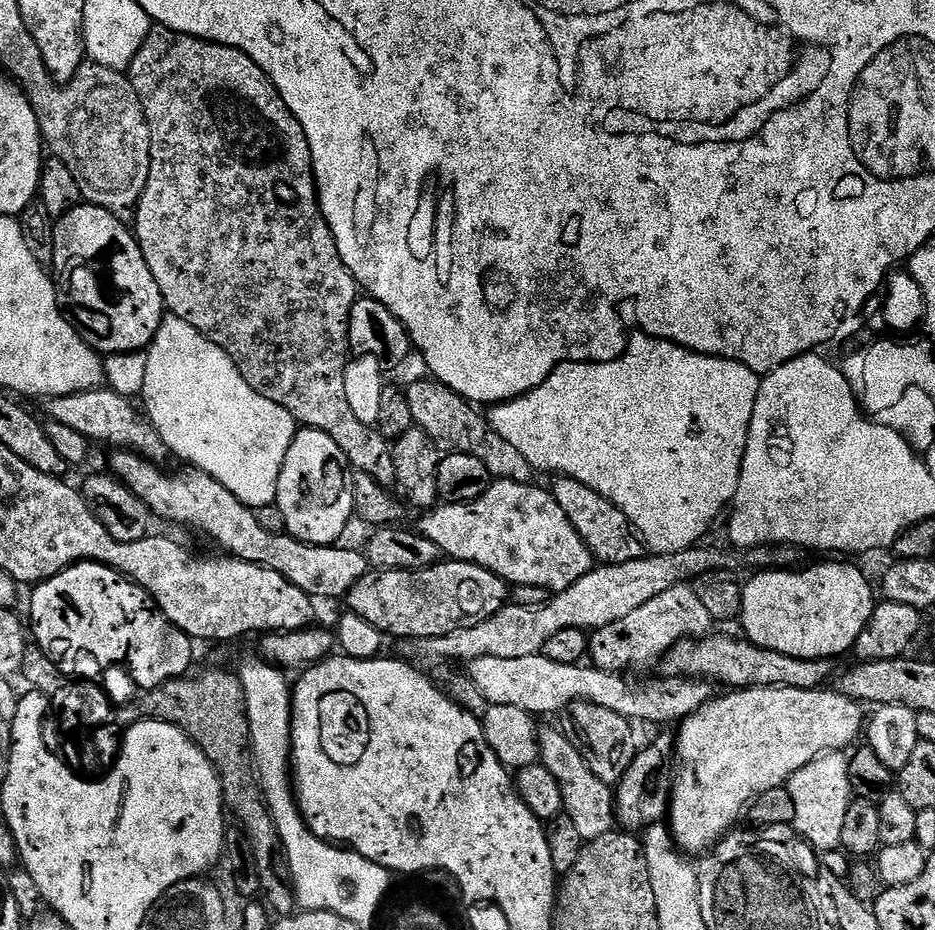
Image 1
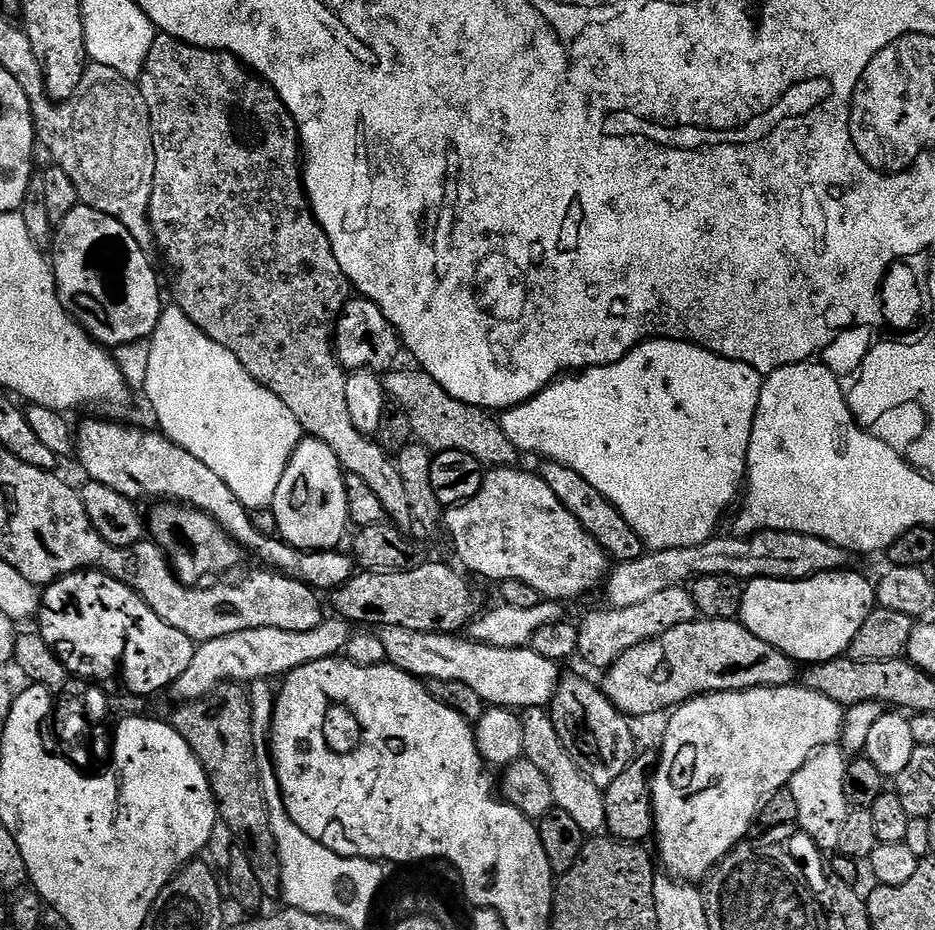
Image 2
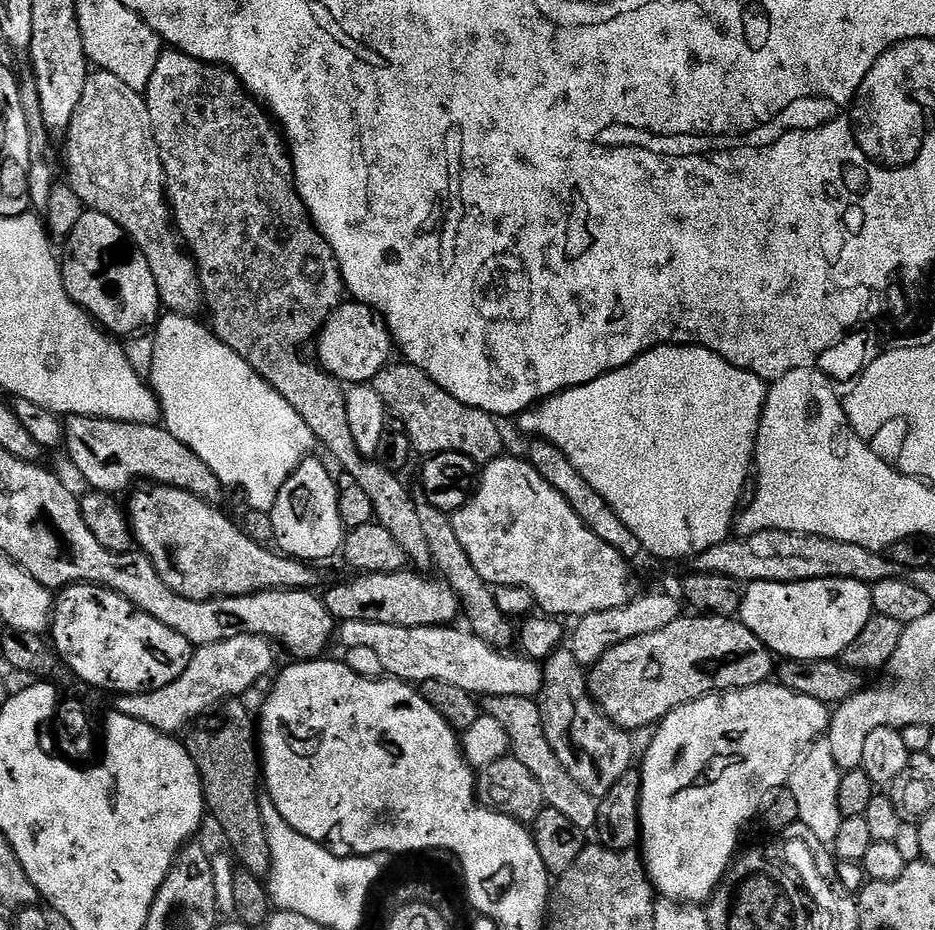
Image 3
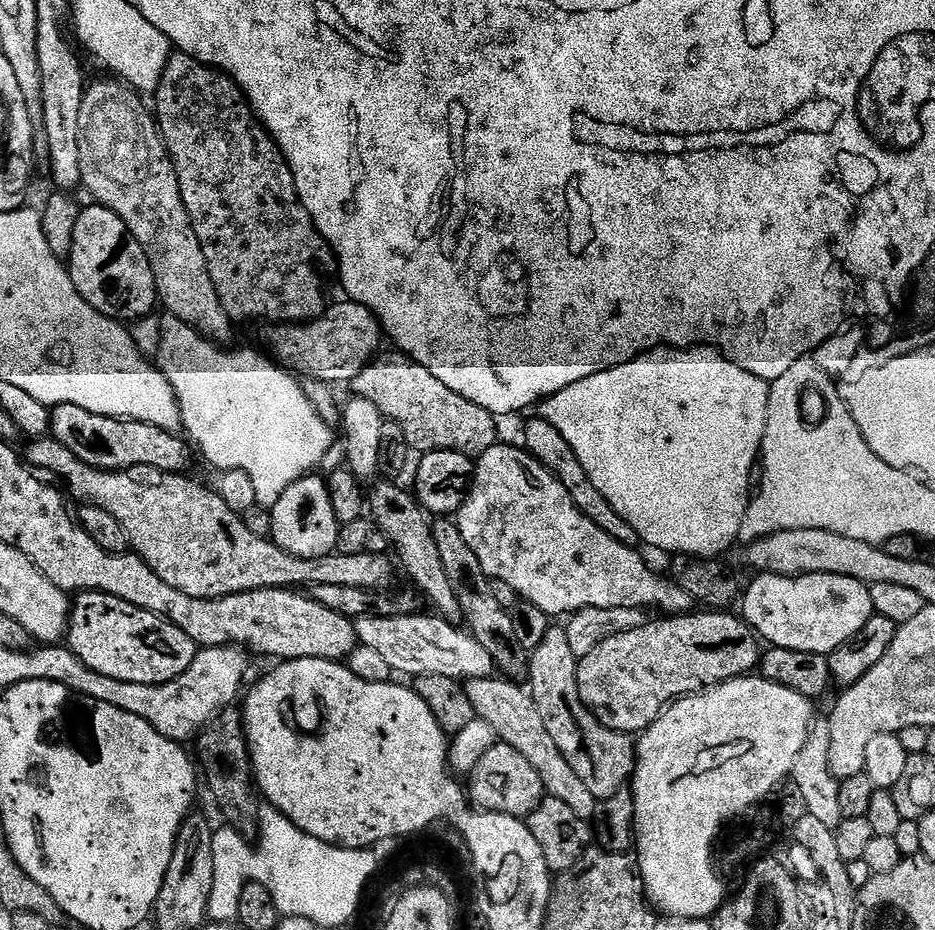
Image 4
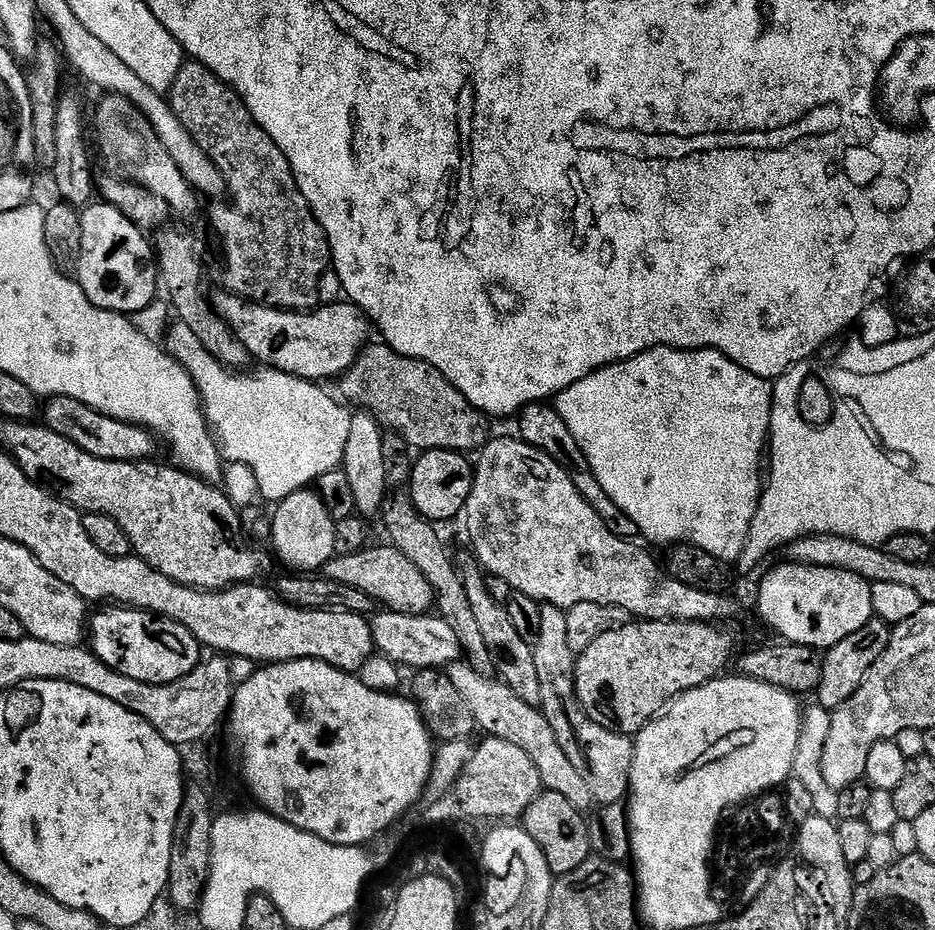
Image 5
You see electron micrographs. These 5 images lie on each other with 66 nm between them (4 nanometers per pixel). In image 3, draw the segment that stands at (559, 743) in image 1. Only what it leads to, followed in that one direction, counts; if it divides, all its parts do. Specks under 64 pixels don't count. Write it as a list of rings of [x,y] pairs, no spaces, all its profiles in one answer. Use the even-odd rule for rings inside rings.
[[[489,696],[483,701],[482,708],[487,715],[498,718],[506,726],[511,751],[534,774],[534,778],[538,778],[538,786],[542,786],[545,805],[566,814],[579,828],[595,829],[597,797],[587,792],[574,779],[569,765],[565,761],[563,764],[559,754],[552,749],[552,744],[548,741],[550,732],[542,722],[539,703],[530,696]]]

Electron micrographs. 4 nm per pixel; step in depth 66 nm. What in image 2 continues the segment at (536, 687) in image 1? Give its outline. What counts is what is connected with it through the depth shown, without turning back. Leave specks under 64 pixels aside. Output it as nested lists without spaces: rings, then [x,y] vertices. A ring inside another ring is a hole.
[[[381,628],[378,632],[382,646],[386,646],[387,663],[421,681],[453,680],[470,686],[493,708],[544,708],[551,705],[556,688],[562,679],[561,665],[542,658],[532,647],[495,648],[478,644],[475,640],[456,634],[439,632],[415,632],[401,628]]]

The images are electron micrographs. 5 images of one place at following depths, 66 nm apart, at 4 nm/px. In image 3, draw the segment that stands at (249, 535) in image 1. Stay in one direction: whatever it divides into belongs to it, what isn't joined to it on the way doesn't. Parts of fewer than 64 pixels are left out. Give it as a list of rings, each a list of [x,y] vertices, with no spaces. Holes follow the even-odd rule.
[[[69,415],[64,420],[64,443],[63,447],[68,448],[68,456],[72,459],[72,464],[84,475],[84,480],[88,483],[89,489],[97,492],[109,494],[120,494],[123,488],[131,489],[132,480],[140,480],[143,476],[151,478],[157,484],[170,484],[174,488],[187,488],[195,496],[201,496],[203,500],[209,502],[219,501],[222,485],[220,479],[210,470],[190,446],[186,446],[170,434],[167,428],[159,423],[151,424],[131,424],[126,420],[108,420],[105,416],[80,416]]]

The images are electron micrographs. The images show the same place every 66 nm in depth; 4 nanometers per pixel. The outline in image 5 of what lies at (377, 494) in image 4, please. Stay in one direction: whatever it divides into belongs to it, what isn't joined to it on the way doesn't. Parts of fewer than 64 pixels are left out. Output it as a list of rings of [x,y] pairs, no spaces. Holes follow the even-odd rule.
[[[407,495],[400,496],[397,500],[389,499],[385,503],[382,513],[383,520],[391,547],[396,548],[408,558],[422,572],[422,578],[426,578],[426,582],[432,587],[432,593],[436,599],[435,611],[440,619],[446,622],[446,626],[450,626],[450,630],[454,630],[454,638],[458,638],[460,651],[466,657],[467,663],[471,664],[474,670],[478,670],[478,674],[491,677],[494,669],[490,650],[486,650],[486,642],[482,638],[478,622],[474,619],[474,610],[470,607],[470,598],[466,598],[463,575],[459,571],[456,573],[456,568],[452,565],[452,560],[448,557],[448,552],[444,549],[439,534],[436,533],[437,525],[433,521],[427,520],[412,505],[411,499]]]

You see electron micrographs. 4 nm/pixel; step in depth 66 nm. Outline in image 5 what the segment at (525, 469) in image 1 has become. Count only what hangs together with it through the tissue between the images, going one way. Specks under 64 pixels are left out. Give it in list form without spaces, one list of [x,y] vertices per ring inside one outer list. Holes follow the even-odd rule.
[[[383,342],[369,343],[360,357],[349,366],[347,372],[339,377],[338,384],[341,392],[339,395],[353,409],[369,412],[380,423],[381,429],[403,438],[409,449],[448,448],[452,452],[472,454],[483,448],[490,439],[489,417],[477,410],[453,384],[449,384],[444,375],[435,372],[426,362],[398,354]]]

